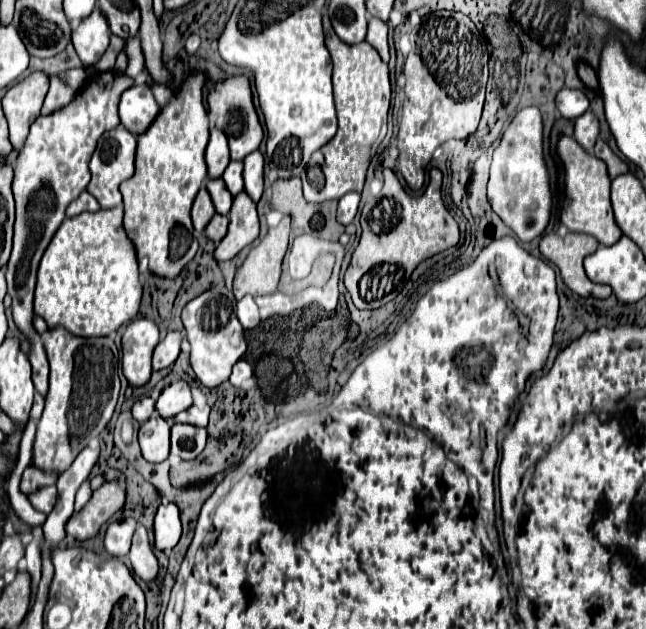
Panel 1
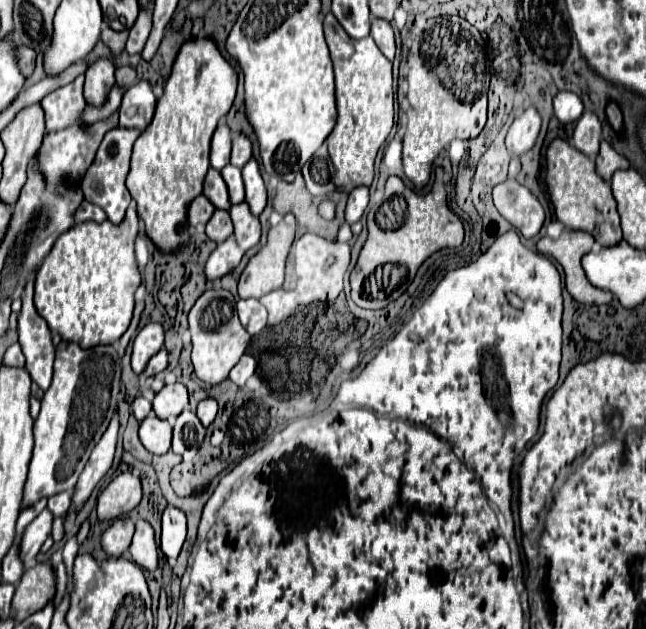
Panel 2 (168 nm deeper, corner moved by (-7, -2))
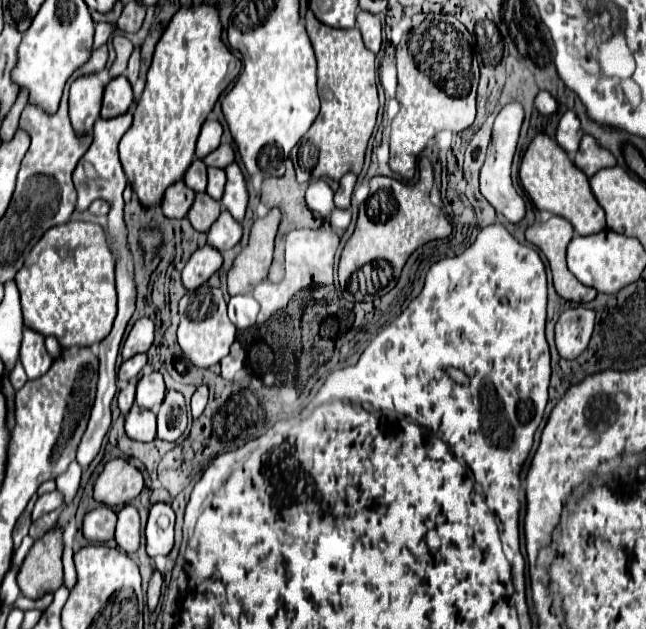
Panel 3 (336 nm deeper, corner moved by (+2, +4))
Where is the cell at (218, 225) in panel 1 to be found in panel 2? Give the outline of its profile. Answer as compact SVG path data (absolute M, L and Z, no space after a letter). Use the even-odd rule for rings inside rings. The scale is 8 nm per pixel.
M216 211L210 219L210 223L206 225L206 235L216 241L216 243L222 243L228 239L228 235L232 233L232 219L228 215L228 211Z

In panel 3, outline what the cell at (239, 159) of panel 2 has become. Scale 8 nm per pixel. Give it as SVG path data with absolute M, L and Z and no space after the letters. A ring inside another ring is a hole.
M221 143L213 153L209 153L207 157L203 157L203 163L207 167L219 167L219 169L225 169L229 163L233 163L235 155L233 155L233 149L225 143Z

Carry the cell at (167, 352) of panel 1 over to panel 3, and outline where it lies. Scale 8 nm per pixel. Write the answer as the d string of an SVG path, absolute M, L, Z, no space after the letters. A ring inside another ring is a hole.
M143 353L141 355L135 355L135 357L127 359L127 361L123 361L121 367L119 367L119 371L117 371L117 379L119 381L127 381L131 377L137 377L145 363L147 363L147 355L143 355Z

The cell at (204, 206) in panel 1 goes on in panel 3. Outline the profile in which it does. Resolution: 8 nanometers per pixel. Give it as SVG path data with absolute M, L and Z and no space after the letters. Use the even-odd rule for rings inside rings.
M183 181L173 183L161 199L163 215L169 219L183 219L189 211L189 205L193 203L193 195L195 193Z

